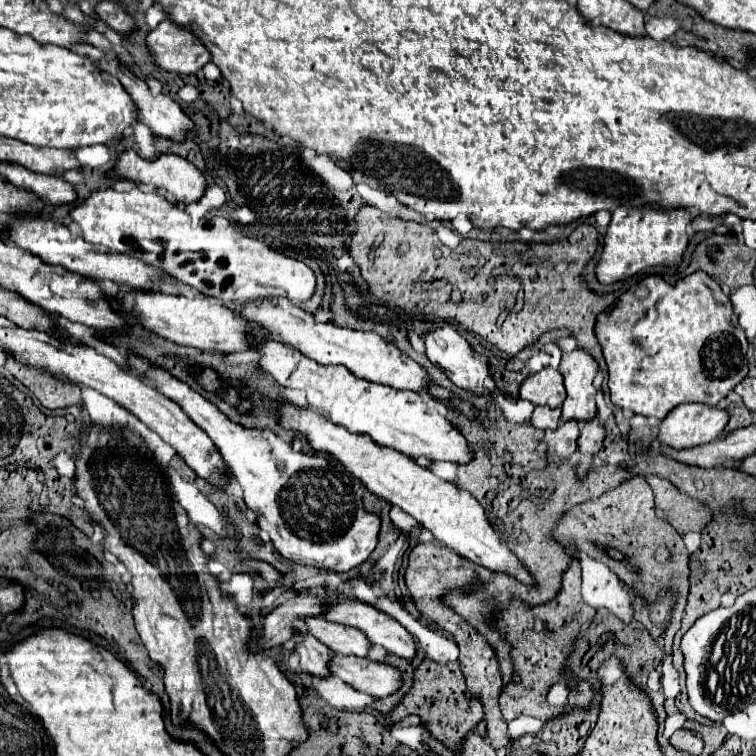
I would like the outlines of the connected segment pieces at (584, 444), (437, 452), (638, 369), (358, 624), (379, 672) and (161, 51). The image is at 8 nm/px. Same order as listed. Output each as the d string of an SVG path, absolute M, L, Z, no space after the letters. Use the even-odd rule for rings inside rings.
M590 420L588 424L580 424L580 438L578 438L578 450L582 452L582 460L580 460L580 468L578 468L578 476L584 476L588 472L588 468L592 468L592 454L598 454L598 450L602 448L602 440L606 436L604 426L596 420Z
M264 338L256 344L260 352L260 368L284 388L302 390L312 408L324 408L332 422L354 434L368 434L378 446L398 450L410 458L428 458L434 462L468 464L474 456L464 434L446 420L436 408L428 406L424 396L416 392L400 392L382 384L356 378L344 366L322 366L298 350L286 348L282 342Z
M694 272L678 280L674 286L660 276L648 276L644 278L644 286L650 292L644 300L638 300L634 292L628 290L618 298L610 312L598 316L596 336L608 364L608 386L614 406L642 416L656 416L660 420L684 402L716 406L748 374L748 342L738 324L738 316L732 310L730 298L722 292L720 284L704 272Z
M336 596L336 602L330 602L330 608L324 618L362 630L372 644L384 646L396 656L402 656L406 660L412 660L416 656L416 642L412 634L394 618L376 610L370 604Z
M336 654L330 662L330 670L352 688L372 694L374 698L392 696L402 686L402 672L398 668L368 658Z
M164 20L148 34L148 46L154 56L154 62L178 74L196 74L210 62L208 48L184 26Z

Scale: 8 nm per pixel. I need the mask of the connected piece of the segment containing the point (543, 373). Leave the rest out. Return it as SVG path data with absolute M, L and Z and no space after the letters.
M544 368L524 380L520 386L520 398L532 404L556 408L564 402L564 378L554 368Z

